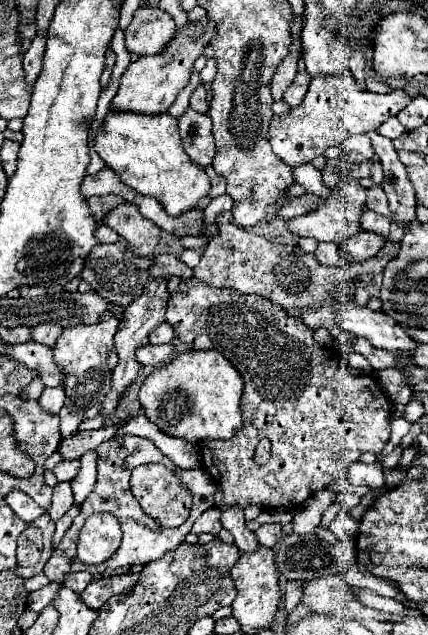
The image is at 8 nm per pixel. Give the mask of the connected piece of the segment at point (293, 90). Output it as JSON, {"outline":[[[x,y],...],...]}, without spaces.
{"outline":[[[307,71],[297,73],[295,79],[293,79],[293,83],[287,87],[287,91],[283,95],[283,101],[289,103],[289,107],[297,107],[303,101],[307,89],[309,89],[309,81],[311,81],[311,77],[309,77]]]}

